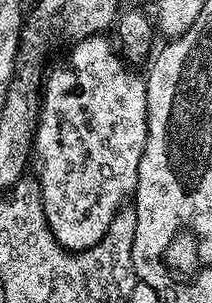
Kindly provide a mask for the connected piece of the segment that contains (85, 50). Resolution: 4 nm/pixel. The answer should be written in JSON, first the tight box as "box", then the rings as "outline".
{"box":[32,34,148,251],"outline":[[[103,34],[75,40],[68,56],[46,75],[39,100],[39,115],[35,122],[32,141],[35,182],[40,189],[40,200],[50,233],[67,251],[85,251],[104,239],[110,221],[125,206],[124,199],[133,194],[138,181],[138,165],[146,149],[148,136],[148,106],[146,83],[131,71],[117,48],[107,43]]]}

